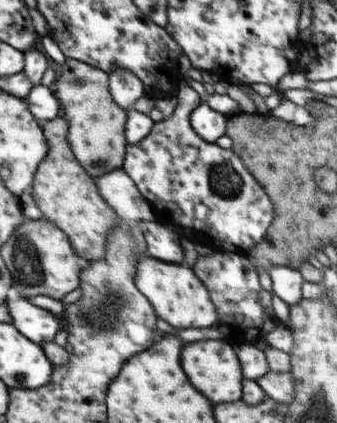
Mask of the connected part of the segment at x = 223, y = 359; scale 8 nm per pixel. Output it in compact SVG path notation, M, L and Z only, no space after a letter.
M197 341L197 343L187 343L181 351L181 367L187 373L189 381L197 391L201 391L207 399L215 403L231 403L239 401L243 395L243 375L241 375L241 365L231 349L231 345L225 345L219 341Z

